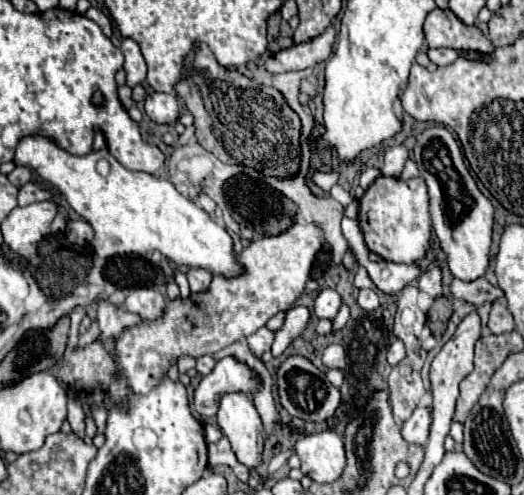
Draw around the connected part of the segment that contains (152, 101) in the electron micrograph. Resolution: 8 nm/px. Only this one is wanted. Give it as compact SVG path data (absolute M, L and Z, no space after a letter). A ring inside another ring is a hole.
M153 92L145 98L145 112L157 124L173 124L179 118L179 106L173 94Z

